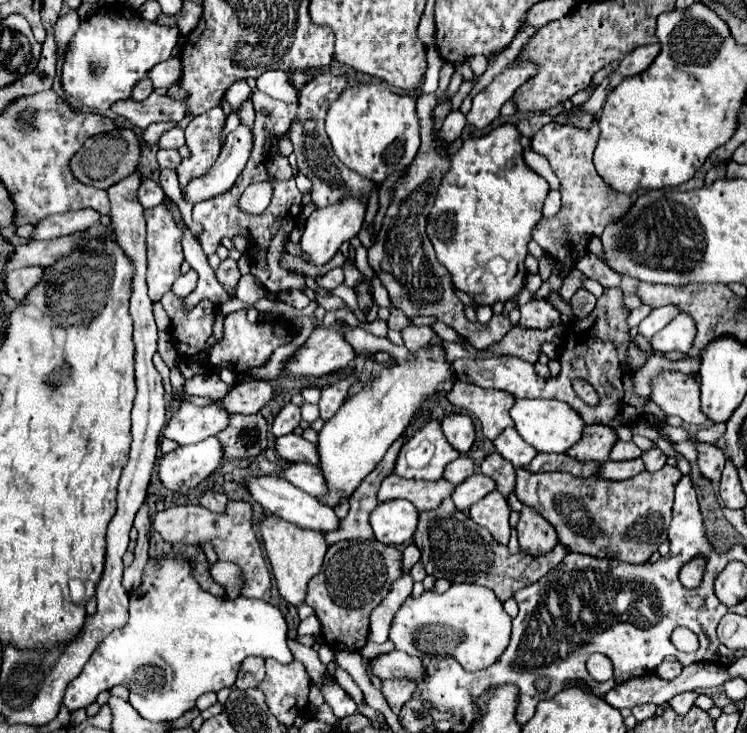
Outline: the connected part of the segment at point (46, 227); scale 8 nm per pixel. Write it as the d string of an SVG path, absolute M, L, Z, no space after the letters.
M91 208L47 216L35 226L31 240L51 240L51 238L59 238L59 236L69 236L69 234L87 230L87 228L95 226L97 222L99 222L99 212L95 212Z

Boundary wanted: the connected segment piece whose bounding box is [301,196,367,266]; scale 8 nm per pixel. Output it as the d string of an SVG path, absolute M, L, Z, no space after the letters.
M347 196L347 200L341 200L339 204L331 204L323 210L315 210L307 218L303 240L301 240L301 248L309 256L309 262L313 266L327 264L335 256L335 252L341 248L343 242L349 242L353 236L357 236L365 220L365 210L367 206L361 200L355 200L355 196Z

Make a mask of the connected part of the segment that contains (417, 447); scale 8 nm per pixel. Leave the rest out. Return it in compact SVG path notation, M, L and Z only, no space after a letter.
M437 420L427 422L409 440L405 440L393 472L403 478L439 480L443 468L459 456L441 430Z

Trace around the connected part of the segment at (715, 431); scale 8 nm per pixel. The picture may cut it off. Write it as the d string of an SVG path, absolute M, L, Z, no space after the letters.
M725 423L716 424L708 429L700 430L693 435L693 440L716 446L718 439L725 432Z

